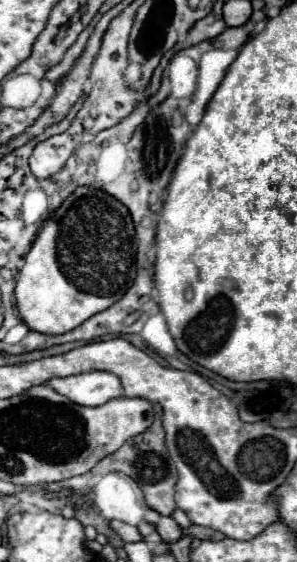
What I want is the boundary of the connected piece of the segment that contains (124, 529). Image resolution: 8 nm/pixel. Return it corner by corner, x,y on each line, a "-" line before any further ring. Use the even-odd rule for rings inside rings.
110,520
110,528
124,540
124,542
138,542
142,540
140,532
136,526
130,526
130,524
124,524
120,520

